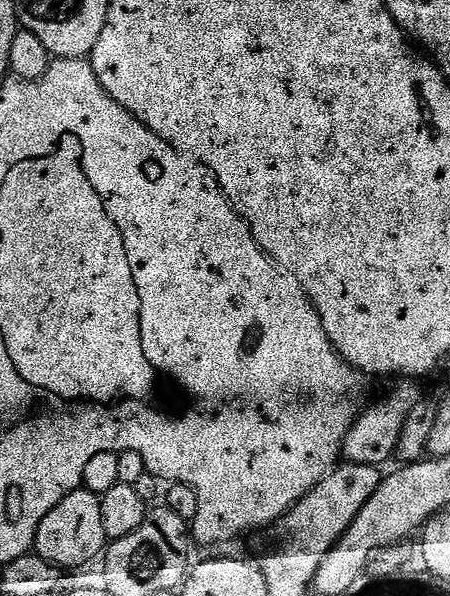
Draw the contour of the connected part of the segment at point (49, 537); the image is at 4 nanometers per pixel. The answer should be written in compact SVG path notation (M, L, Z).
M78 489L65 495L63 501L59 501L59 505L55 505L55 509L51 509L47 517L43 517L37 530L35 551L54 567L68 569L68 567L81 567L84 563L91 562L97 554L98 558L106 547L101 500L90 491Z

